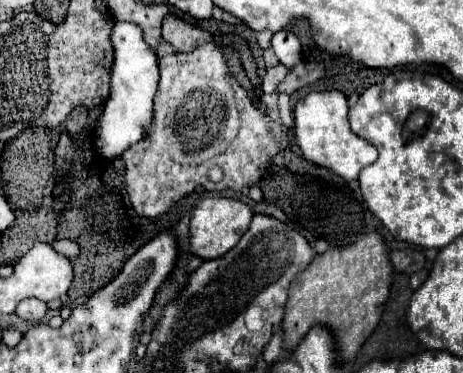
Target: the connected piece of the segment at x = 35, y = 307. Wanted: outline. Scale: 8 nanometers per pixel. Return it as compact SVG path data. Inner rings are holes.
M26 298L16 308L16 316L18 318L28 320L28 322L36 322L36 324L42 322L46 312L48 312L48 306L42 300L36 300L36 298Z

